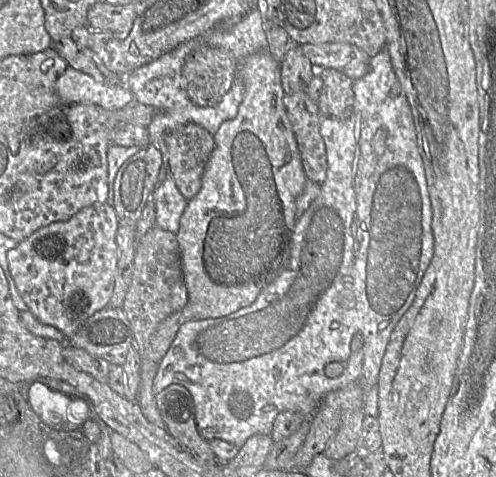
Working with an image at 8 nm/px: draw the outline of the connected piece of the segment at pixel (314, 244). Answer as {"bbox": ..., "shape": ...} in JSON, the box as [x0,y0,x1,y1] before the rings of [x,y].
{"bbox":[153,48,434,448],"shape":[[[383,48],[370,59],[370,69],[362,78],[354,80],[354,109],[346,120],[321,115],[320,134],[327,155],[327,174],[317,198],[294,225],[291,249],[287,263],[280,273],[267,284],[256,300],[249,306],[232,314],[183,323],[170,348],[159,363],[153,382],[157,394],[172,384],[185,387],[191,394],[195,406],[196,428],[206,441],[221,439],[241,448],[253,435],[271,435],[273,423],[280,412],[293,411],[304,419],[311,420],[322,398],[329,392],[346,387],[355,382],[364,389],[377,384],[382,359],[391,333],[413,303],[423,276],[434,252],[432,232],[432,207],[427,187],[425,169],[420,155],[412,110],[394,71],[387,48]]]}

